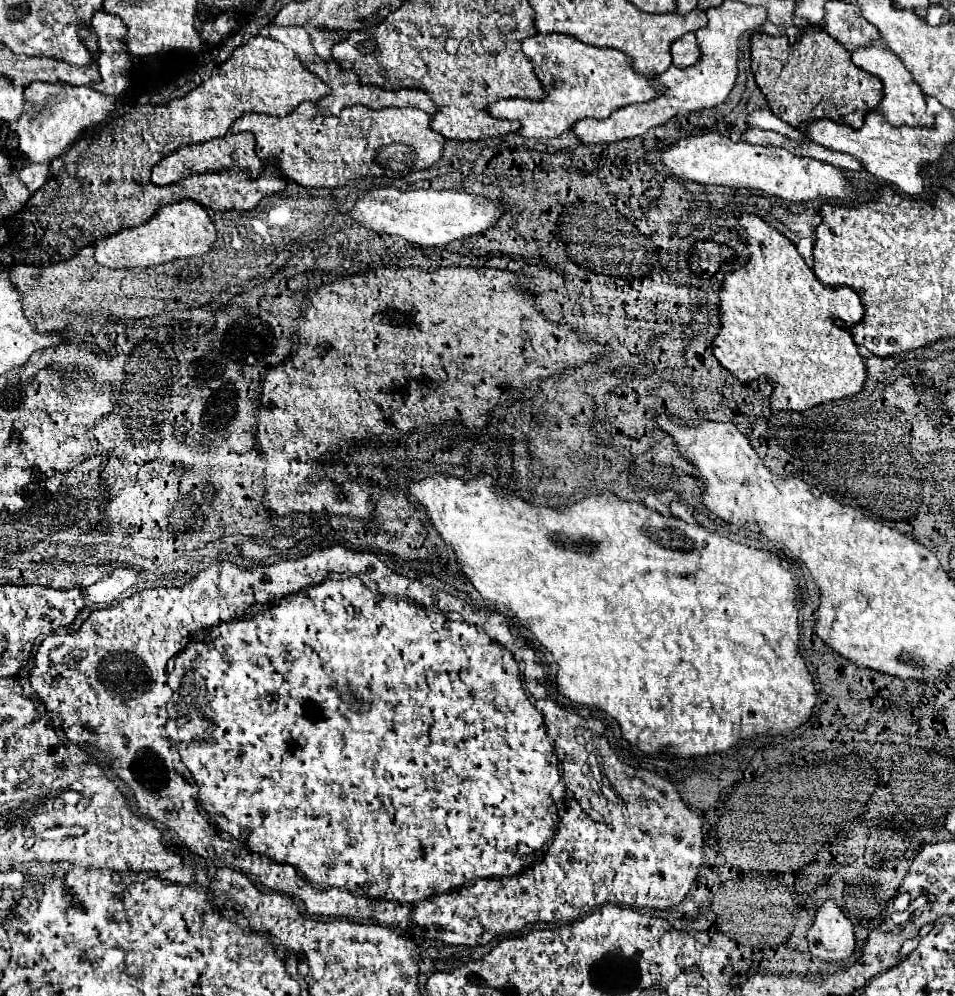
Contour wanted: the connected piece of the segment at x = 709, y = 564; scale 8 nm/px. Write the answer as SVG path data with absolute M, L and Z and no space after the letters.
M479 474L471 482L453 476L433 476L421 482L415 482L409 488L425 504L439 504L439 518L433 520L433 528L441 538L453 546L459 564L475 590L491 602L503 604L511 610L529 632L553 654L559 664L557 686L559 692L571 702L597 706L607 712L623 732L623 738L629 744L635 744L645 754L657 754L659 750L675 758L695 758L715 752L725 752L729 748L741 748L743 740L755 740L759 736L787 736L795 728L809 722L813 706L817 700L813 676L805 666L805 660L799 654L799 580L791 564L767 550L755 550L745 544L733 542L721 534L707 532L701 526L687 524L679 518L663 518L659 512L635 504L623 502L613 494L587 496L585 500L573 504L571 508L555 510L533 506L515 494L497 496L491 484L491 476Z

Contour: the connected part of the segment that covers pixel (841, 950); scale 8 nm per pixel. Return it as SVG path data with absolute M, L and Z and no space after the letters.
M827 900L817 910L807 940L811 954L815 954L825 962L845 960L855 950L853 924L843 916L841 908L833 900Z

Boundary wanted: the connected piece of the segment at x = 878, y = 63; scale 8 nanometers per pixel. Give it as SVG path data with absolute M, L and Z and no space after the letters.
M869 46L867 50L855 50L851 54L851 60L861 70L865 70L865 72L869 72L869 74L873 74L873 76L883 80L885 96L881 100L879 112L887 118L887 122L891 122L893 126L929 126L933 122L931 114L927 114L925 94L913 82L911 74L903 66L903 62L899 62L899 58L895 54L891 54L891 50L881 50L877 46Z

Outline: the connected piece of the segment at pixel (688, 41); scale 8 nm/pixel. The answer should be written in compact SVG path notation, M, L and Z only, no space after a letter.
M691 32L675 40L671 46L671 54L673 54L673 64L677 68L687 68L687 66L697 64L701 54L699 54L699 44L697 44L695 34Z

